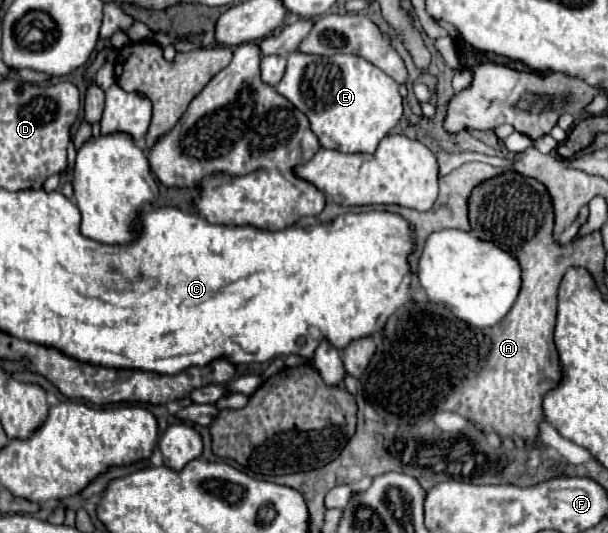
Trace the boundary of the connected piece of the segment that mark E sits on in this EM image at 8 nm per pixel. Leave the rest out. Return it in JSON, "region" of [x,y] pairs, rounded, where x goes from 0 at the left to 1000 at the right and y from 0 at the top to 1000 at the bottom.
{"region":[[[482,98],[472,105],[472,131],[452,169],[485,203],[505,214],[512,244],[531,278],[564,289],[613,289],[623,266],[663,218],[656,158],[630,131],[584,101],[512,105]]]}

